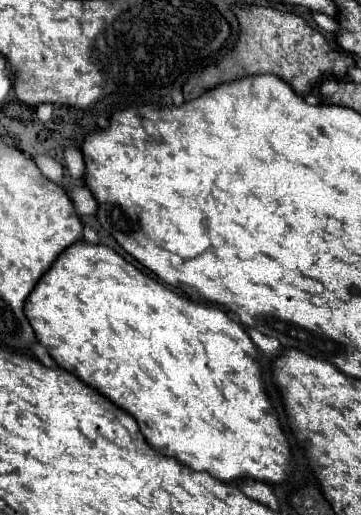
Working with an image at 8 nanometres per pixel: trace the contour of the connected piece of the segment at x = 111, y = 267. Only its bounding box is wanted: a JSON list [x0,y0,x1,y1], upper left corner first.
[25,240,291,484]

